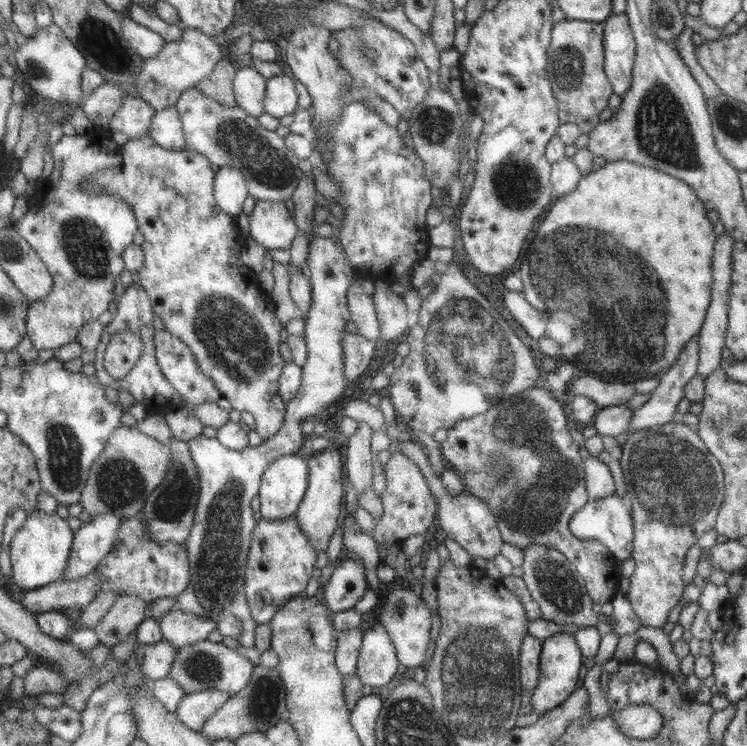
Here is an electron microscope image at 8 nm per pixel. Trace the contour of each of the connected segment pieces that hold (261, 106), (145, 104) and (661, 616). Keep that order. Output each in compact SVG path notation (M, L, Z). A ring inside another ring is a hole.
M251 64L239 69L235 80L239 105L255 117L267 113L267 96L269 79L261 73L258 67Z
M129 94L125 107L114 117L111 128L126 134L130 139L151 134L158 110L146 99Z
M680 418L667 422L666 424L655 426L649 429L640 429L635 433L624 436L625 439L620 445L620 452L618 459L623 469L623 475L625 476L625 483L627 484L627 497L626 500L629 503L631 517L634 527L633 538L633 553L631 556L635 561L635 573L629 578L630 592L627 592L627 597L633 606L634 612L638 615L643 626L652 626L652 628L662 628L666 622L668 622L668 615L670 610L676 606L680 600L684 587L686 584L682 581L682 569L684 566L684 558L686 551L690 546L696 543L698 538L704 534L704 532L714 528L717 521L717 514L719 508L722 506L725 497L725 474L719 461L706 449L704 441L699 437L696 429L691 425L686 425Z

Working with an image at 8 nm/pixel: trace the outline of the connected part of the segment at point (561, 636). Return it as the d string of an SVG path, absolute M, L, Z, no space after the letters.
M568 628L545 638L540 656L540 675L538 687L532 691L532 713L546 714L548 710L554 710L556 706L562 706L566 698L576 689L576 682L580 676L583 656L573 632Z

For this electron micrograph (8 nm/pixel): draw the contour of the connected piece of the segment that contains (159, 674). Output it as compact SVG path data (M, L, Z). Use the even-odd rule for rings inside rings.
M166 638L156 645L144 645L138 639L133 657L142 662L146 676L152 682L156 682L172 675L174 664L178 661L178 648Z

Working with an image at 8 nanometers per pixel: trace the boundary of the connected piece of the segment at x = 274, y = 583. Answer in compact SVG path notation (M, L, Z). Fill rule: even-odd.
M298 514L275 521L260 519L254 535L253 549L247 572L246 592L257 621L271 623L283 606L301 597L314 578L320 551L302 526Z

